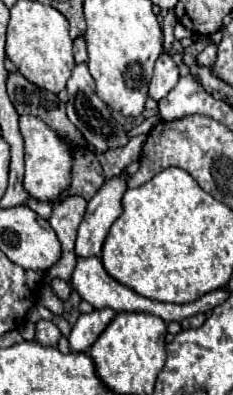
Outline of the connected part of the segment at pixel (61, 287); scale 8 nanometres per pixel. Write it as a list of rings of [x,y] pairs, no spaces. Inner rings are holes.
[[[53,279],[51,281],[51,287],[53,287],[53,291],[55,291],[55,295],[59,297],[59,299],[67,299],[69,297],[69,293],[71,293],[71,285],[67,283],[67,281],[63,281],[63,279]]]

